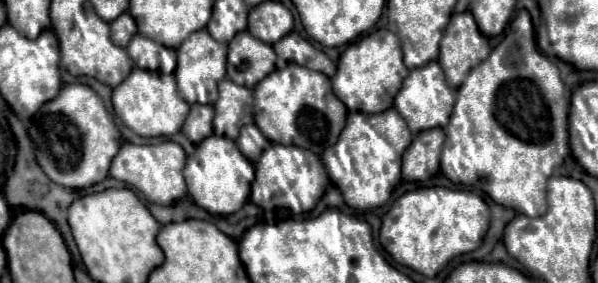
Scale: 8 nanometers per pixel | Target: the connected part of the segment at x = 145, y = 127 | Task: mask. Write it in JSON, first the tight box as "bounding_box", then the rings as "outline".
{"bounding_box":[113,67,189,137],"outline":[[[135,67],[131,75],[119,87],[113,89],[113,109],[117,117],[137,135],[169,137],[181,129],[183,119],[187,117],[189,105],[185,99],[181,99],[173,75],[159,75],[159,71],[143,71]]]}

